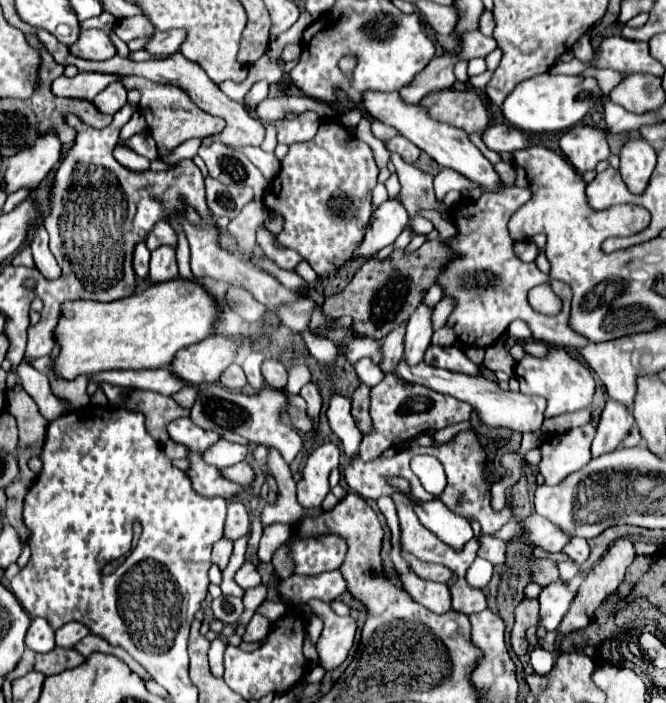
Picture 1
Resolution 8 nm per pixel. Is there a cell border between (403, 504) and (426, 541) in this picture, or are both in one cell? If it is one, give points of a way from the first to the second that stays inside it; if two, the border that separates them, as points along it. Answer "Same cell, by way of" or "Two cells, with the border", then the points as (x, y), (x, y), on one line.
Same cell, by way of (422, 533)

